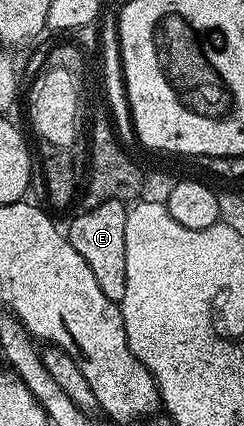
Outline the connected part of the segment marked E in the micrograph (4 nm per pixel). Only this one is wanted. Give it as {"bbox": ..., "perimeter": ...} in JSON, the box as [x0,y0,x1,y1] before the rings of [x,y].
{"bbox":[66,200,128,302],"perimeter":[[[107,200],[98,206],[81,211],[81,213],[81,216],[74,217],[72,225],[66,228],[68,241],[74,246],[74,250],[78,250],[78,254],[82,254],[86,266],[90,266],[102,294],[106,294],[106,298],[119,302],[126,294],[126,218],[128,217],[128,208],[125,201]]]}

